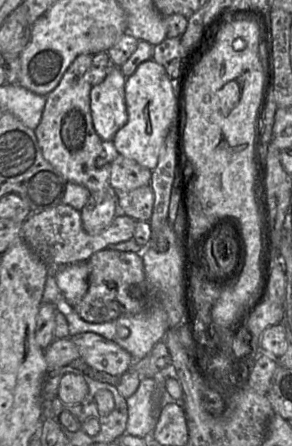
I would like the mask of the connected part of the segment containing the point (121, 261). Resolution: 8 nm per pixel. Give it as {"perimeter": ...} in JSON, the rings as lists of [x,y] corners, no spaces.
{"perimeter":[[[104,249],[87,261],[89,287],[82,300],[73,306],[86,322],[111,322],[121,316],[133,316],[164,308],[162,301],[149,286],[142,258],[134,252]]]}

